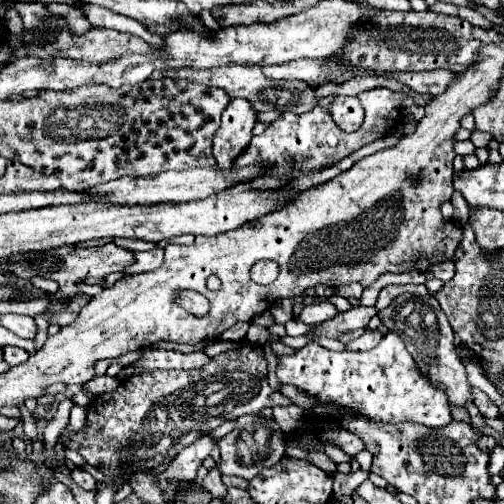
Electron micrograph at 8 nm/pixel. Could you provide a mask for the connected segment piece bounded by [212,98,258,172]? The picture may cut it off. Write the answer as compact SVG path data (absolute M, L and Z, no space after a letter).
M242 98L230 100L230 104L222 114L222 126L214 134L212 148L212 154L222 172L230 172L232 160L248 146L256 120L258 112L252 108L248 100Z

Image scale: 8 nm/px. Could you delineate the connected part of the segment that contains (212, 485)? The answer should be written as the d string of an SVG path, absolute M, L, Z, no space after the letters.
M210 468L206 478L204 478L204 486L206 490L210 490L212 498L224 498L226 494L226 486L222 482L222 474L218 472L218 468Z

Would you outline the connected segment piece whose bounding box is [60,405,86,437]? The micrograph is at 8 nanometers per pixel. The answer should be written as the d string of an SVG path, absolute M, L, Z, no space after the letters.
M75 405L70 412L69 424L63 430L60 437L72 437L77 433L83 426L86 421L86 409L84 407Z

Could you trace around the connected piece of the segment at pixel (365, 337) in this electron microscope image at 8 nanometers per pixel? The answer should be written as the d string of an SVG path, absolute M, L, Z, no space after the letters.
M366 330L358 340L352 340L346 344L346 350L354 350L354 352L364 352L364 350L372 350L378 342L380 342L382 334L374 332L374 330Z

